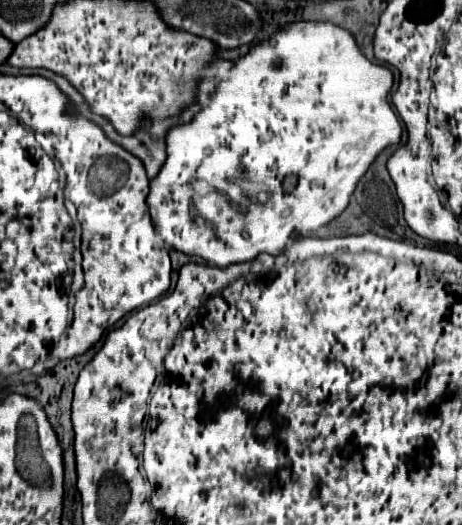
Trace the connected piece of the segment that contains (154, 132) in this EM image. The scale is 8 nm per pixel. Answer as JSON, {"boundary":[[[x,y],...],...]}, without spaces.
{"boundary":[[[179,119],[157,121],[147,133],[135,133],[131,137],[121,137],[117,135],[117,131],[111,127],[109,121],[99,121],[99,127],[105,131],[105,135],[113,143],[121,145],[131,155],[143,161],[149,179],[157,177],[161,165],[165,163],[165,133],[171,129],[171,125],[181,125],[181,121]]]}

